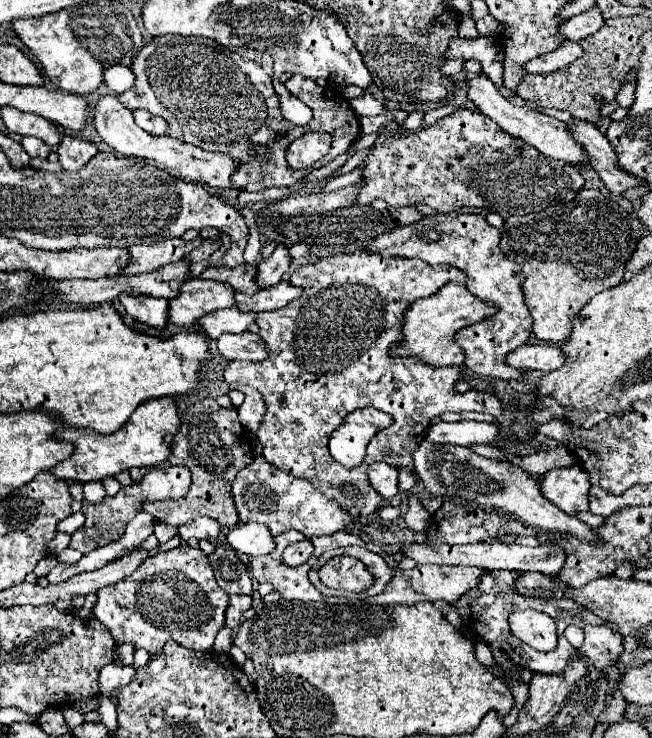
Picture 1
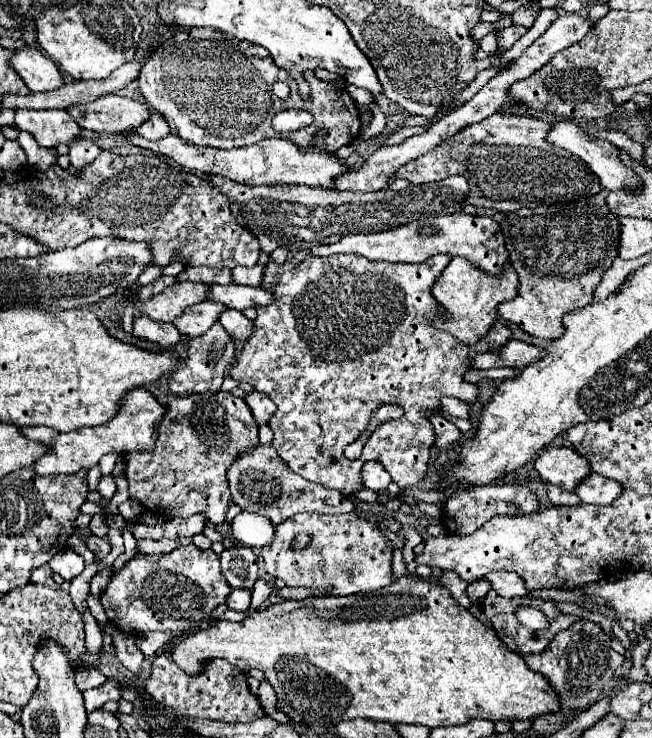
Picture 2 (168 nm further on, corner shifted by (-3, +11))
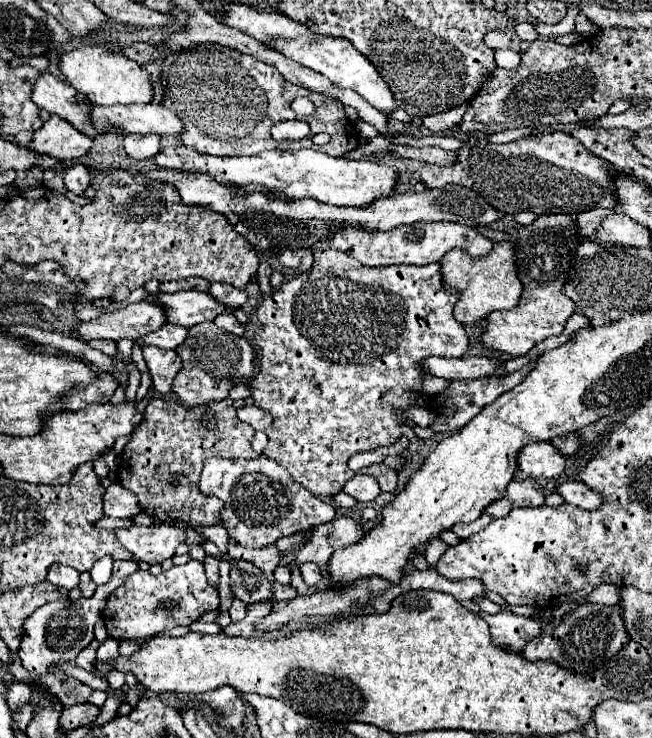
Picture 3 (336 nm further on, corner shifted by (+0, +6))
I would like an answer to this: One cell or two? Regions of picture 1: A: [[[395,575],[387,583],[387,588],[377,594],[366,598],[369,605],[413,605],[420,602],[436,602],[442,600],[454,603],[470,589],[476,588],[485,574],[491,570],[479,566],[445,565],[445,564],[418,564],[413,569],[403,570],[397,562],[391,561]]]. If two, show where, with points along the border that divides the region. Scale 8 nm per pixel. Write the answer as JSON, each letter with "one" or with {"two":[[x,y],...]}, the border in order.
{"A":"one"}

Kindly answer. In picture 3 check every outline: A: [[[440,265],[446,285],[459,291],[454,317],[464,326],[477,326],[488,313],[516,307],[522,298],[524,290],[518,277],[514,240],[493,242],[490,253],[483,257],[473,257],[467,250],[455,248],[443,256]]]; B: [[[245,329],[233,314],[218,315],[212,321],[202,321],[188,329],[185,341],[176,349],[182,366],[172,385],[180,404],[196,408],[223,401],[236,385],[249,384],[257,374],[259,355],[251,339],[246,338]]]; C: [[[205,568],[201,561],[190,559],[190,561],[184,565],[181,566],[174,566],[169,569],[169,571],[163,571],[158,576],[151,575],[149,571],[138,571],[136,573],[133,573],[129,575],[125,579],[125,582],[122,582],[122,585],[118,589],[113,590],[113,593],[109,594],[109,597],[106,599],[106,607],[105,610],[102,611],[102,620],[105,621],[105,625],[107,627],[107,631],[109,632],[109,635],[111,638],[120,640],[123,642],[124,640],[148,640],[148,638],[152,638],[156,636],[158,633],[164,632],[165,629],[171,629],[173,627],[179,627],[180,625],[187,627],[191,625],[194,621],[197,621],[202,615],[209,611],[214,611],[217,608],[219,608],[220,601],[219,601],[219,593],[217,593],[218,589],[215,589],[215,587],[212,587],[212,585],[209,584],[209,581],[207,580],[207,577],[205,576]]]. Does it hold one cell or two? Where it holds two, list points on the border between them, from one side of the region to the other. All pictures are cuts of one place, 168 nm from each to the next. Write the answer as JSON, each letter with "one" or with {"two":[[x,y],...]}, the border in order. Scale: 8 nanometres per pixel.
{"A":"one","B":{"two":[[212,321],[220,328],[238,335],[244,335]]},"C":"one"}

